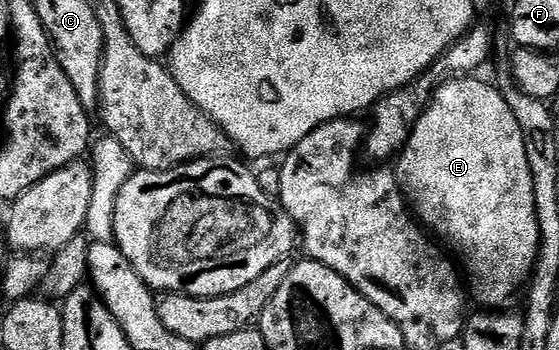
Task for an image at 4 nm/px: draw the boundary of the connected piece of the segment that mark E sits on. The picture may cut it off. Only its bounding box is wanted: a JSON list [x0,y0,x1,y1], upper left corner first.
[396,77,540,309]

